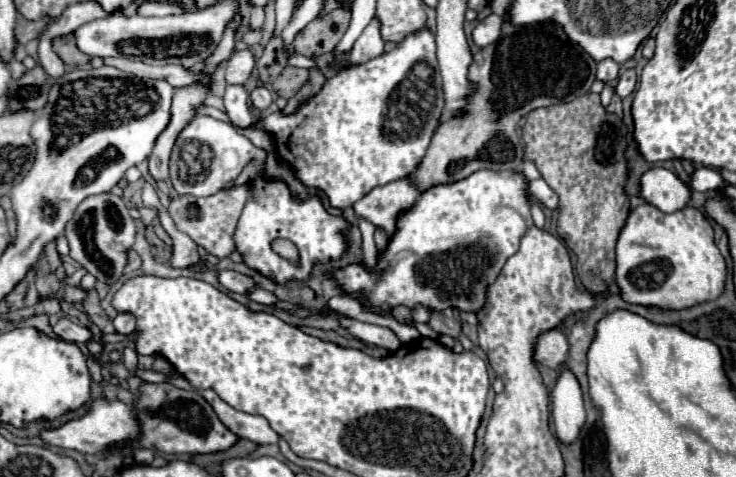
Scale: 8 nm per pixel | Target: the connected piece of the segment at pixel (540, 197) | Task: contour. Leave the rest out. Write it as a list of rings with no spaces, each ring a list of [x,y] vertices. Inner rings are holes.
[[[539,177],[535,181],[529,181],[529,191],[535,195],[535,199],[545,205],[547,209],[557,209],[557,203],[559,203],[559,197],[557,193]]]

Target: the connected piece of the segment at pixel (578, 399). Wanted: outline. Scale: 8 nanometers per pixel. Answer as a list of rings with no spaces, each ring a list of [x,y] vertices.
[[[565,369],[559,373],[557,383],[551,391],[551,405],[553,405],[553,425],[559,443],[573,443],[581,427],[585,425],[585,407],[583,407],[583,393],[579,387],[577,377],[573,371]]]

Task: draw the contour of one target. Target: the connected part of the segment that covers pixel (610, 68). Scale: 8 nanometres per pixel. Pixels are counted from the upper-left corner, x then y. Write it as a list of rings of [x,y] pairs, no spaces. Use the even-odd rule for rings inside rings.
[[[613,59],[599,61],[599,67],[597,67],[597,79],[609,83],[609,81],[617,79],[617,75],[619,75],[619,63],[615,63]]]

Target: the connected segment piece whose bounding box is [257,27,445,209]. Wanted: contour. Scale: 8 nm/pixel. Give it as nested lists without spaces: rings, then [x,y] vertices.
[[[425,27],[405,37],[389,53],[327,79],[321,93],[301,105],[297,113],[281,115],[277,111],[263,117],[257,127],[275,137],[279,157],[295,169],[295,175],[303,185],[321,189],[333,207],[345,209],[365,197],[371,189],[407,177],[417,169],[435,133],[443,107],[445,101],[435,57],[435,35]]]

